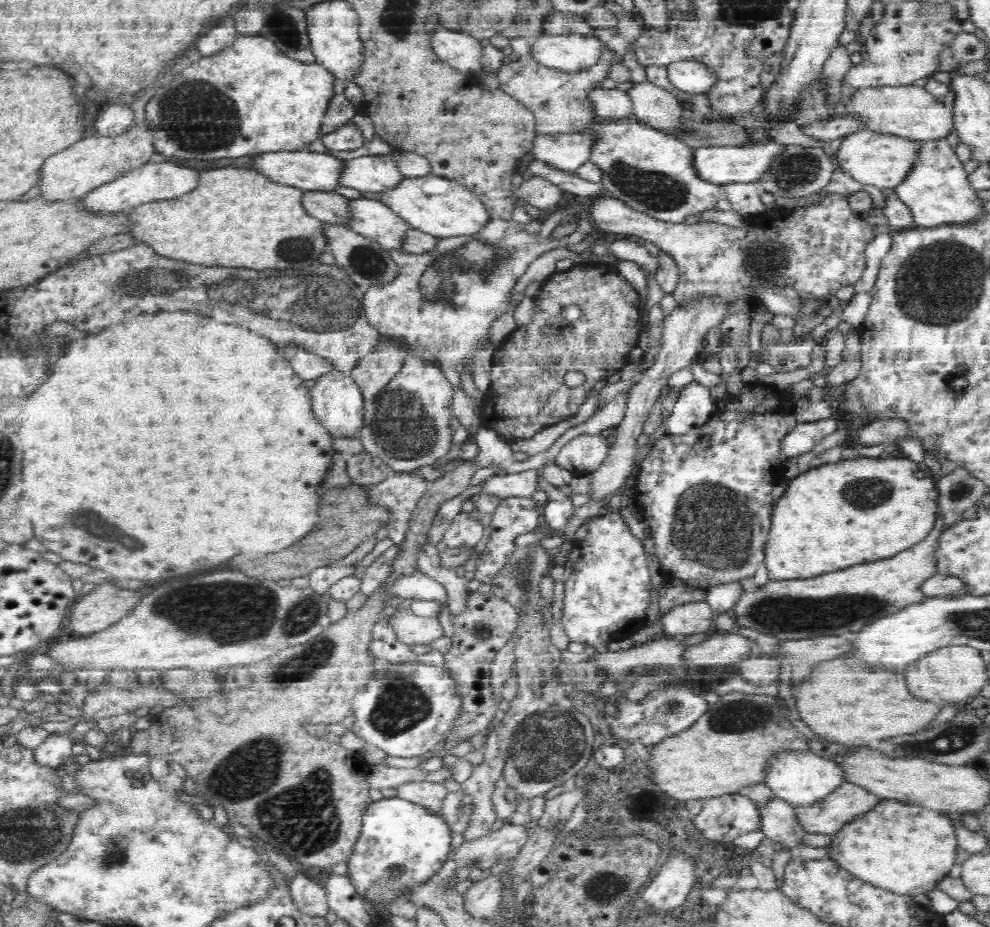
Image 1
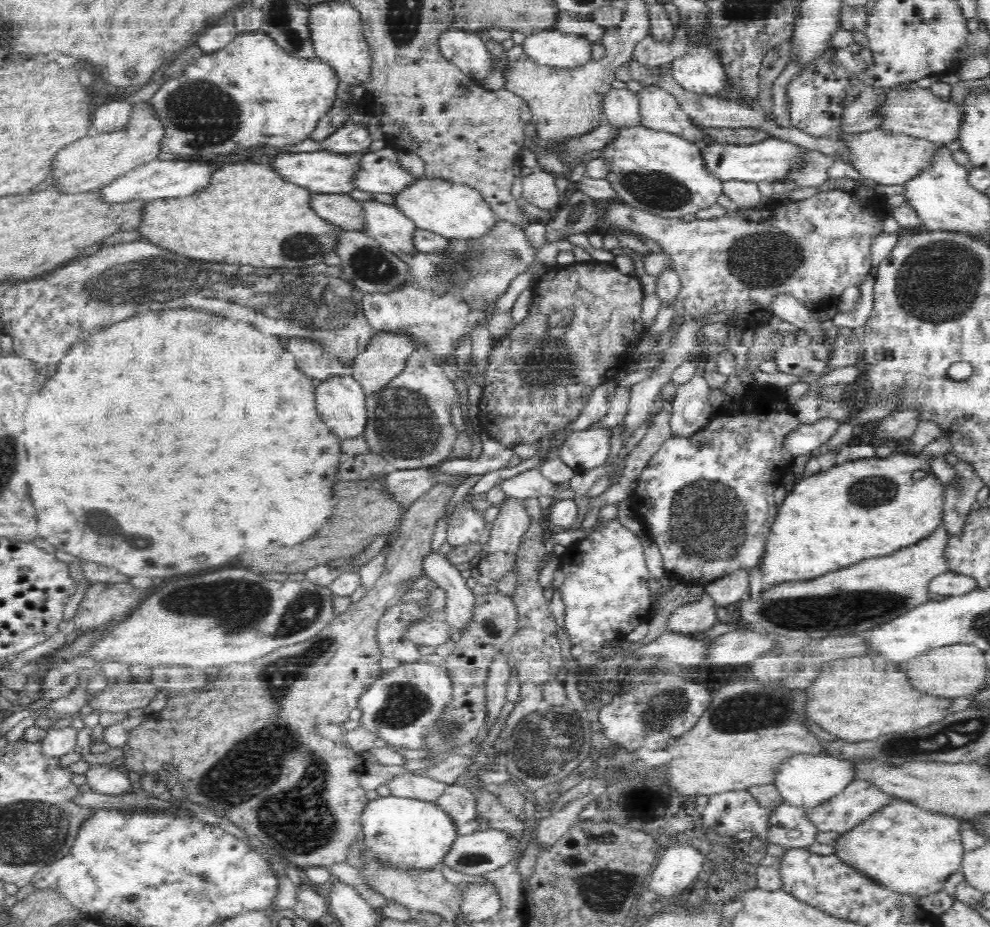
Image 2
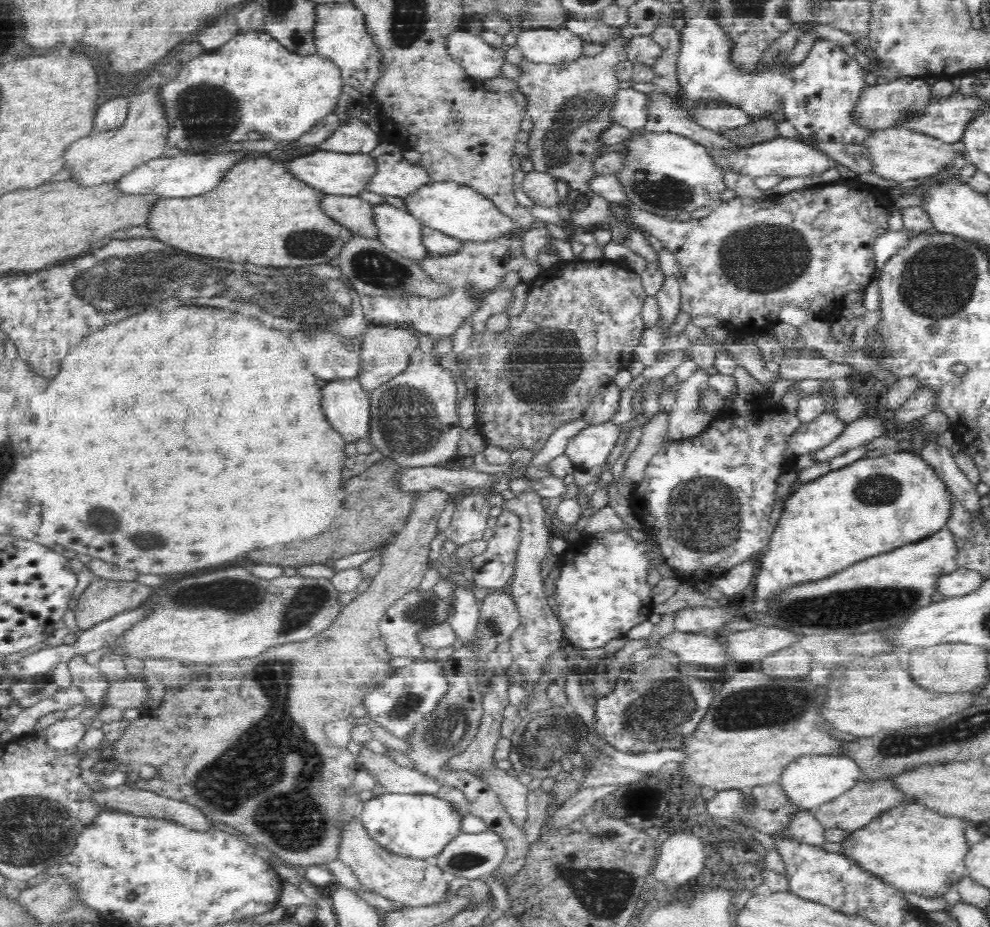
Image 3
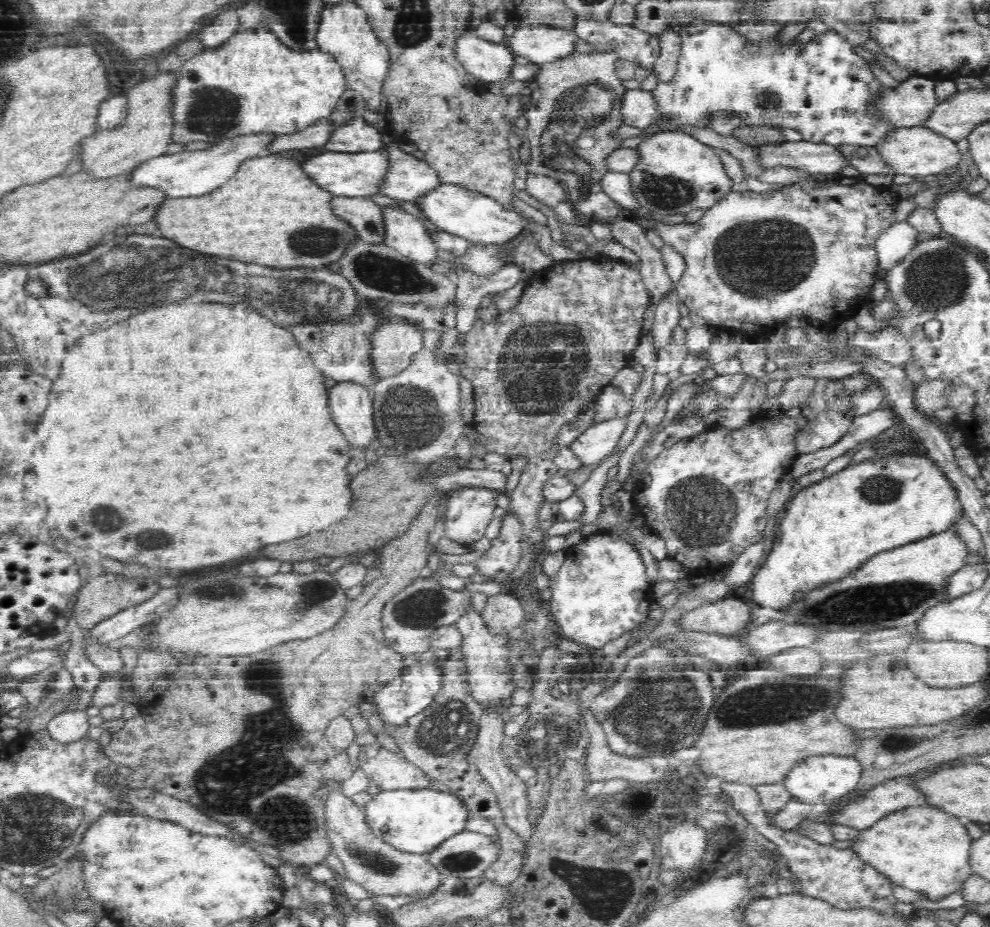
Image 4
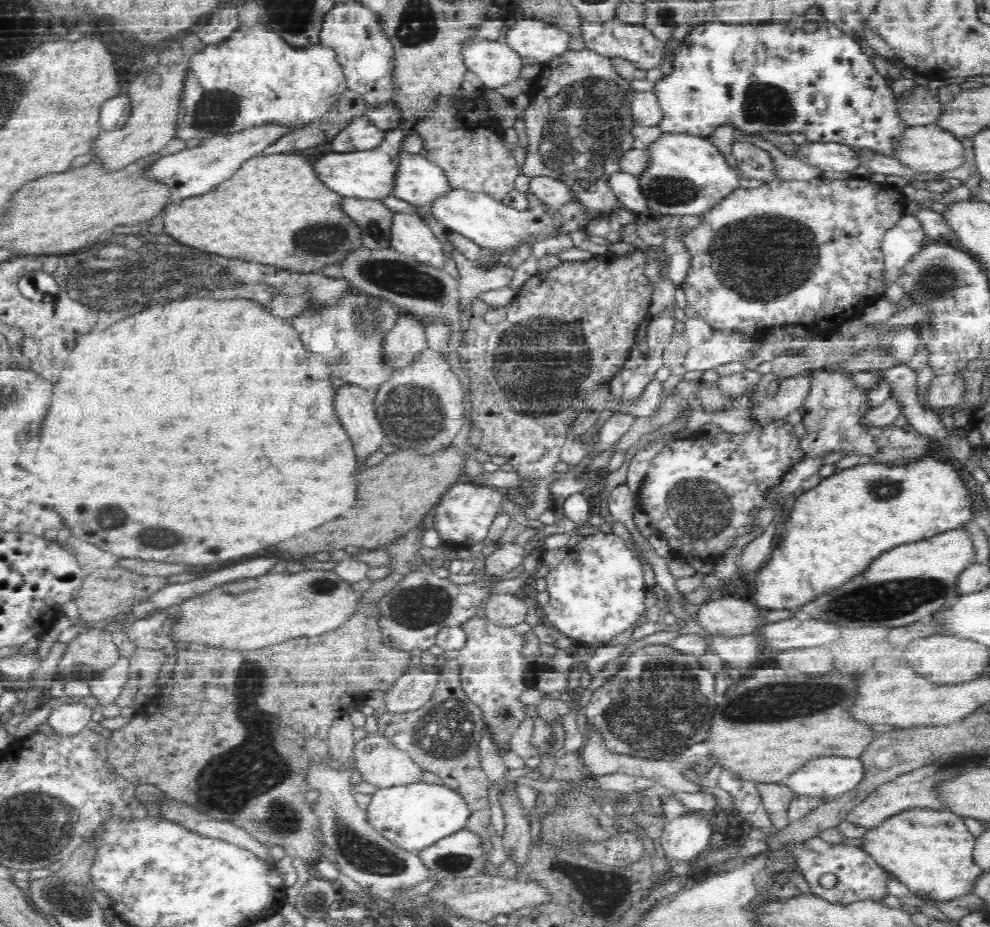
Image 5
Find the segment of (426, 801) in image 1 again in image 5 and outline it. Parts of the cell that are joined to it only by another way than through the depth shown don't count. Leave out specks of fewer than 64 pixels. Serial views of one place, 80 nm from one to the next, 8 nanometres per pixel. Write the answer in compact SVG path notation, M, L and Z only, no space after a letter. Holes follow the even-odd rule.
M367 732L367 736L355 741L353 760L361 780L378 789L420 780L422 769L380 732Z

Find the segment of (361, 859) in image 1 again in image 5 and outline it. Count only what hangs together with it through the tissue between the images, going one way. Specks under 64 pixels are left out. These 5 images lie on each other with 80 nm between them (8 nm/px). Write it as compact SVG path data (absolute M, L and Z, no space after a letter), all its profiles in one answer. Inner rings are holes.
M420 780L379 788L371 794L367 806L368 822L378 834L410 851L425 848L442 836L464 829L470 814L466 799L457 790L442 783L428 784Z

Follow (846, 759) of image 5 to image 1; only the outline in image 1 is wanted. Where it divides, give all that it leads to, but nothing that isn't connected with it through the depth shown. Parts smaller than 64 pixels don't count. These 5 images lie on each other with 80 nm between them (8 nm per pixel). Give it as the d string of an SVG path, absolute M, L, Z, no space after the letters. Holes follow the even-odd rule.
M787 752L771 764L765 783L773 788L776 796L799 807L812 806L824 800L847 781L845 778L845 768L834 759L829 760L812 752Z

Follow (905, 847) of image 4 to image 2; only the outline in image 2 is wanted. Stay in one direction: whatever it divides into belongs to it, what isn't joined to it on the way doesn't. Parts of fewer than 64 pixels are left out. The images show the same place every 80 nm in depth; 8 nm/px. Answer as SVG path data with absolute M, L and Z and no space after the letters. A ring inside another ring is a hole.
M896 800L853 831L843 833L836 842L835 854L894 892L912 895L915 899L926 897L944 891L950 876L962 871L967 854L961 835L964 827L965 821L958 817L941 815L911 802Z

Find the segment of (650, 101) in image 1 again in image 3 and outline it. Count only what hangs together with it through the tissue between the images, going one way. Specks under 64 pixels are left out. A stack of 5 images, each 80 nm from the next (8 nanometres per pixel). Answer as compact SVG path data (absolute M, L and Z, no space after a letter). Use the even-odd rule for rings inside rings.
M652 92L648 122L644 125L644 133L675 132L682 136L688 136L698 144L703 144L712 150L726 150L737 153L745 147L739 146L726 138L722 133L717 133L704 128L684 111L678 111L668 97L661 93Z

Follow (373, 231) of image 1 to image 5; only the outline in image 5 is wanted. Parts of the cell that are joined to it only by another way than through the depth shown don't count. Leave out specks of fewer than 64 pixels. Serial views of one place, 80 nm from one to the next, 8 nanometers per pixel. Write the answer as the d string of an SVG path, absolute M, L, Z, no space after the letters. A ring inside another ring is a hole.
M396 213L392 238L393 248L406 256L440 269L448 262L442 242L418 215Z

